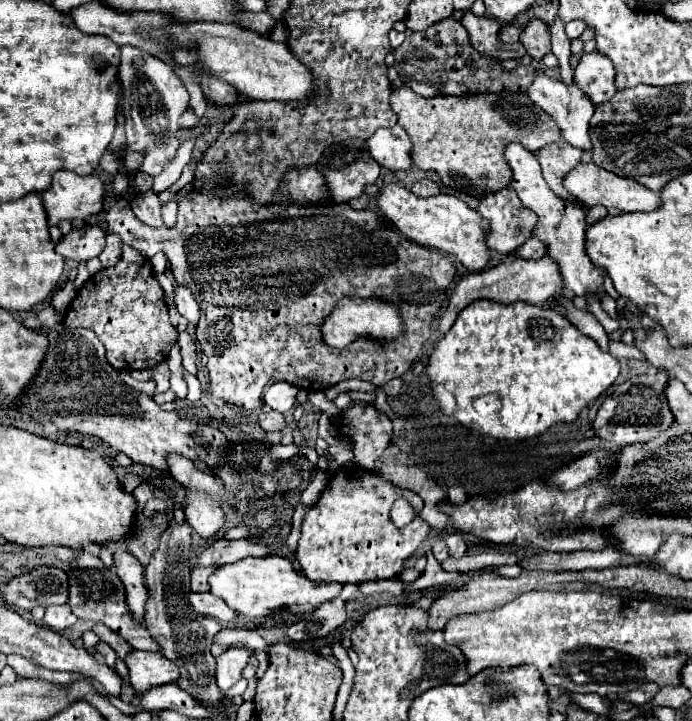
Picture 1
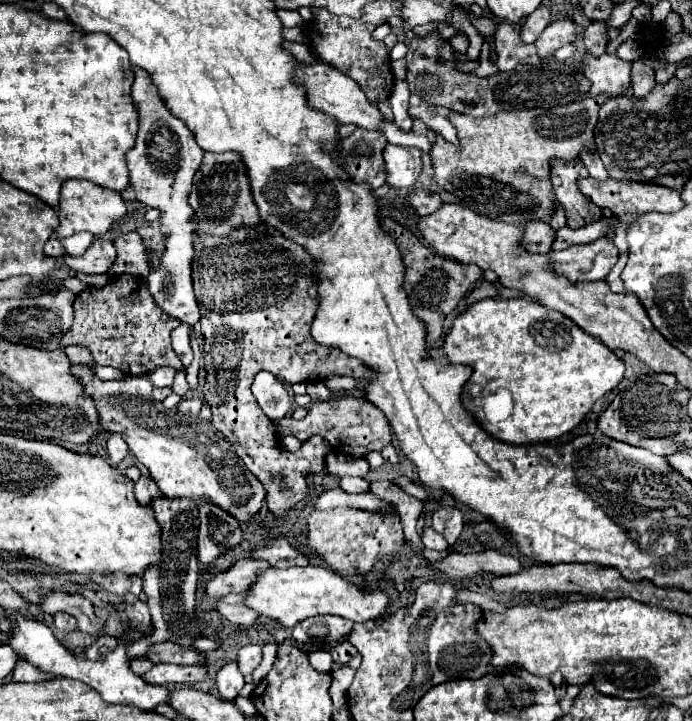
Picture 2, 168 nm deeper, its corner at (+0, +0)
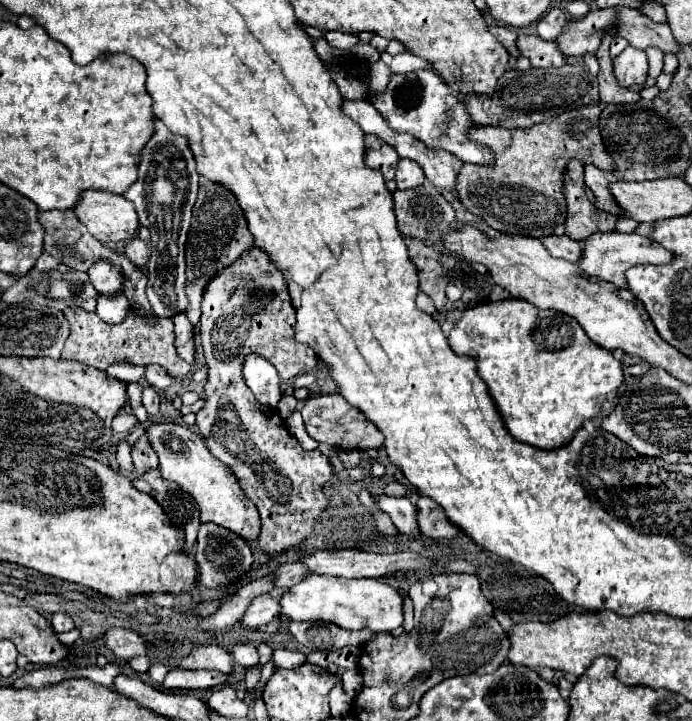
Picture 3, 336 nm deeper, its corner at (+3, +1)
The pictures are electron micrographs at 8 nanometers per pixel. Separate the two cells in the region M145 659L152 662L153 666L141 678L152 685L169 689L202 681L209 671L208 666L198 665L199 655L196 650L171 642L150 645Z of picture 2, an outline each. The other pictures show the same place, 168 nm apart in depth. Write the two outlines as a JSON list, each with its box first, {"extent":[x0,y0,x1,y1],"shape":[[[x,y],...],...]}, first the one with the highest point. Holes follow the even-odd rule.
[{"extent":[145,642,199,665],"shape":[[[160,642],[148,647],[145,659],[148,659],[152,664],[198,665],[199,655],[196,650],[190,650],[171,642]]]},{"extent":[141,663,208,689],"shape":[[[157,663],[141,675],[141,678],[152,685],[170,689],[202,681],[208,671],[208,666]]]}]

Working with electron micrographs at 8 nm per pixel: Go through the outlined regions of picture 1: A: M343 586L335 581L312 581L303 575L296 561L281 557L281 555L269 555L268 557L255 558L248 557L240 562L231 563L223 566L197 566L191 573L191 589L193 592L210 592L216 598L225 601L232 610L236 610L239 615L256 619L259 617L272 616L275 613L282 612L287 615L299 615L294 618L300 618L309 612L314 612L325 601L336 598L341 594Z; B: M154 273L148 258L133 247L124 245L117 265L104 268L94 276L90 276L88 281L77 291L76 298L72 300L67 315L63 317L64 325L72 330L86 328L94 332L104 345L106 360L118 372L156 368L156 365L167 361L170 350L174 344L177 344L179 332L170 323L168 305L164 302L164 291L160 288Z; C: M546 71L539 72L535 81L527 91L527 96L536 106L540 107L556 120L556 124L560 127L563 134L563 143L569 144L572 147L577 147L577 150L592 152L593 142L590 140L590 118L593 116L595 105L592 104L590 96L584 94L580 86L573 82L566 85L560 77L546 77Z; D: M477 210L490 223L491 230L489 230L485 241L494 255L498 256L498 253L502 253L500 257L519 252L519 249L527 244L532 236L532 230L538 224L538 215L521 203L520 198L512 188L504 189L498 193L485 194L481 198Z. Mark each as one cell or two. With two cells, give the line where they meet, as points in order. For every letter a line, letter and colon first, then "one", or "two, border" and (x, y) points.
A: two, border (219, 566), (207, 579), (210, 591)
B: one
C: one
D: one

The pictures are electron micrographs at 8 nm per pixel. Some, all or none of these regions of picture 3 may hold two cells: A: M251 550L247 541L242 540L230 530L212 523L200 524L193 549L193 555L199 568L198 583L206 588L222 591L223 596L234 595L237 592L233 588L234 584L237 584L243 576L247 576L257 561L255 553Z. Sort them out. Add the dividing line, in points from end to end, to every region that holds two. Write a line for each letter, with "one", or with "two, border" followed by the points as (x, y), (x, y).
A: one

